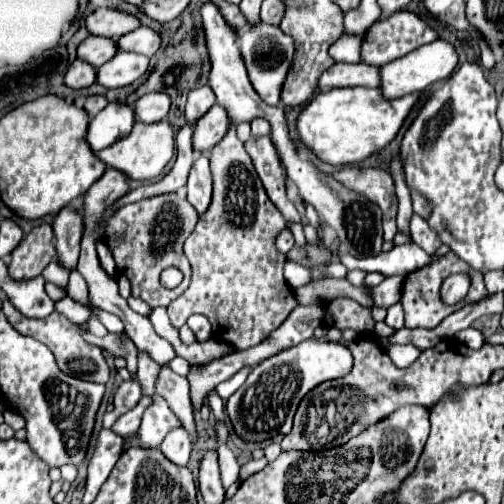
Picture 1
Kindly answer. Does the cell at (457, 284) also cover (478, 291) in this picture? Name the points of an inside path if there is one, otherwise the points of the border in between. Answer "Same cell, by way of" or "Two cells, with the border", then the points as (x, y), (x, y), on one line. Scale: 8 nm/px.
Two cells, with the border (460, 303), (460, 301), (464, 299), (464, 297), (467, 295), (467, 292), (471, 287), (472, 280), (471, 275), (469, 273)

